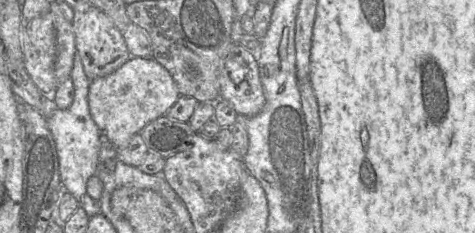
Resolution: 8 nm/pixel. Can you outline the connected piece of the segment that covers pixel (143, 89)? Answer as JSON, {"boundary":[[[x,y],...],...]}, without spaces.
{"boundary":[[[130,57],[128,61],[126,61],[120,68],[118,68],[112,74],[104,76],[104,77],[98,77],[96,79],[91,80],[90,86],[89,86],[88,103],[89,103],[91,117],[96,123],[96,125],[98,126],[98,128],[100,129],[101,133],[107,136],[109,142],[115,148],[123,148],[128,144],[131,137],[134,136],[135,134],[139,134],[141,130],[149,122],[157,119],[158,117],[166,115],[168,110],[176,103],[179,97],[180,97],[180,94],[178,91],[178,87],[172,75],[163,65],[157,62],[154,58]]]}

